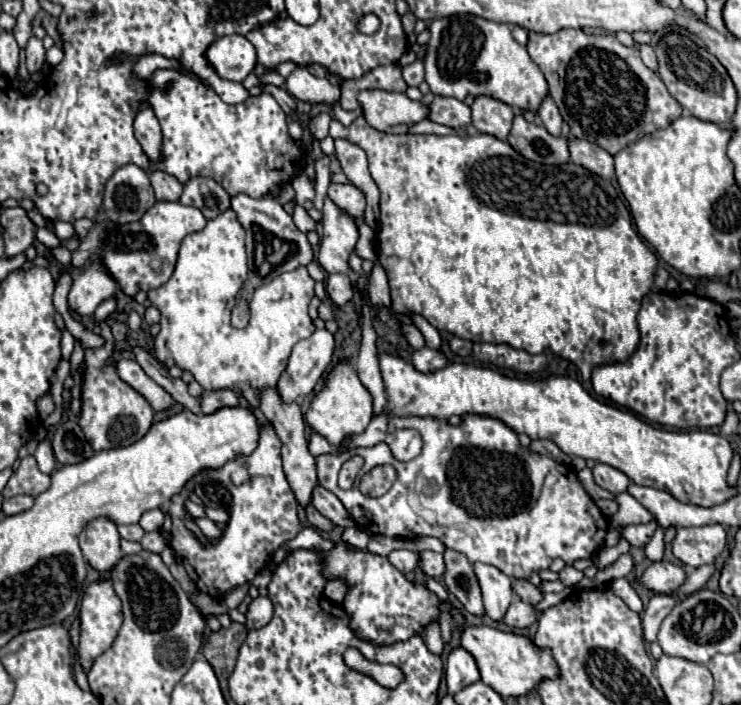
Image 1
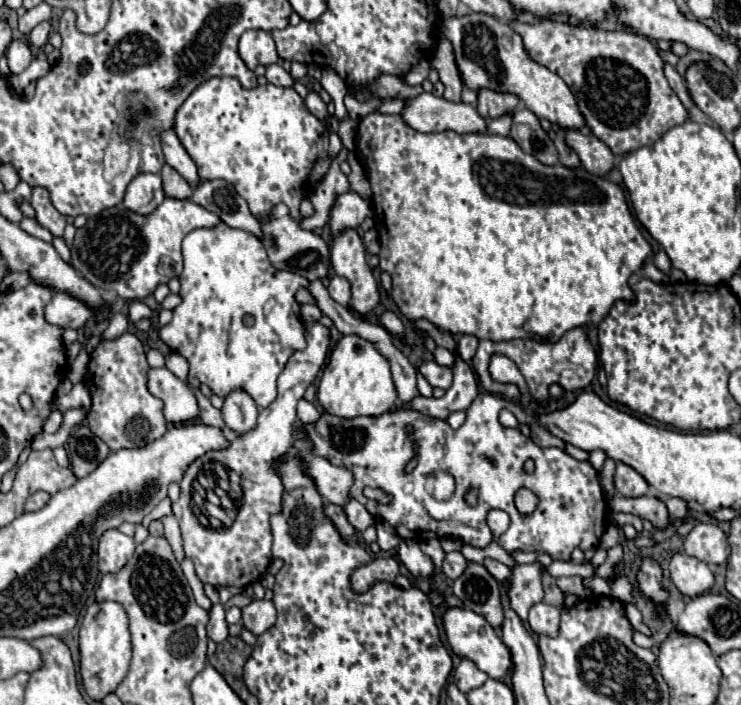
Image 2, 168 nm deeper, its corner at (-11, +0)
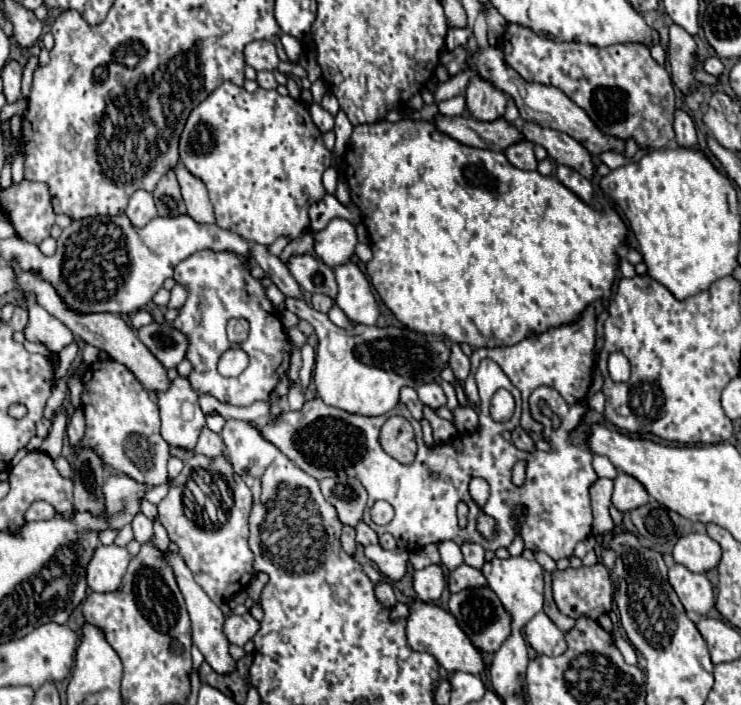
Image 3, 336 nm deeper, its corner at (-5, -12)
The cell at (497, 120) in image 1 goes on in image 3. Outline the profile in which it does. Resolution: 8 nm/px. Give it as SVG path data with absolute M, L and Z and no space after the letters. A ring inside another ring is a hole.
M472 78L472 82L466 88L466 106L468 112L482 122L494 122L504 116L508 98L504 92L498 92L492 84L486 84L486 80Z

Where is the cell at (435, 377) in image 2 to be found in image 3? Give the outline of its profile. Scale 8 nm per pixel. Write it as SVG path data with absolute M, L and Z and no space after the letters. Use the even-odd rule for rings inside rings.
M436 382L422 384L422 386L418 388L418 396L420 396L422 404L430 406L432 410L436 410L436 408L440 408L440 406L444 406L444 404L446 404L444 390L442 390L442 388L440 388L440 384L436 384Z

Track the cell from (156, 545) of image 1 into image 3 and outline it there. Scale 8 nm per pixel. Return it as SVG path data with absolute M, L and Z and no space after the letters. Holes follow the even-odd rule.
M138 514L132 522L132 530L134 530L134 538L144 544L144 542L150 542L154 538L154 526L152 522L144 516L144 514Z

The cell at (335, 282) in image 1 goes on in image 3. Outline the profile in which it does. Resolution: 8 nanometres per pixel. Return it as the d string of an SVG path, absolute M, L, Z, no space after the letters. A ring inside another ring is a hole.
M314 294L310 304L312 304L312 308L314 308L314 310L328 314L328 310L334 306L334 300L332 300L330 296L326 296L326 294Z

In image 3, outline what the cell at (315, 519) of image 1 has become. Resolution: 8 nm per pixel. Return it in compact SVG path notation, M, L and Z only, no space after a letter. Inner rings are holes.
M344 526L342 534L340 534L340 544L348 554L354 554L356 550L356 540L354 540L354 528L352 526Z

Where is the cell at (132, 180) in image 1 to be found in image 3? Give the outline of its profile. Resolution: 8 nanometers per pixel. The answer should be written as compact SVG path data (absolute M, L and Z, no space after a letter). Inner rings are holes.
M138 190L130 196L128 208L126 208L126 216L130 218L130 222L134 226L146 226L154 216L156 216L156 206L154 206L154 198L150 192L146 190Z

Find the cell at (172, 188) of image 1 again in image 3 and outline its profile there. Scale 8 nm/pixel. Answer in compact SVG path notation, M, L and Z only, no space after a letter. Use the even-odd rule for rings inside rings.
M172 170L160 178L160 182L152 194L154 194L156 208L158 208L160 216L186 214L186 206L184 206L184 200L180 196L180 186L178 186L178 180L176 180Z

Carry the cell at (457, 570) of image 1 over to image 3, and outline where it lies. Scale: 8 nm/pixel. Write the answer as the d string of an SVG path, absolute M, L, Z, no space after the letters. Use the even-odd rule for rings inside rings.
M488 586L466 588L462 592L456 592L450 596L448 606L450 606L450 614L458 620L460 628L470 636L474 646L480 648L482 652L496 652L510 634L510 614L502 608L498 596Z

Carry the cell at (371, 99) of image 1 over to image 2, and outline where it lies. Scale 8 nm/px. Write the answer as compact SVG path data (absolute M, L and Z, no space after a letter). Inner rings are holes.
M428 92L408 100L402 118L418 132L486 132L486 120L472 104L448 102Z

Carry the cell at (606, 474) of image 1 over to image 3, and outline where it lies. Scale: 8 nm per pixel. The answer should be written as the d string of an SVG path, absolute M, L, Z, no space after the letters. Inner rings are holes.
M620 472L614 478L614 494L612 494L612 504L620 510L620 512L628 512L634 510L642 504L646 504L650 500L646 488L632 476Z

